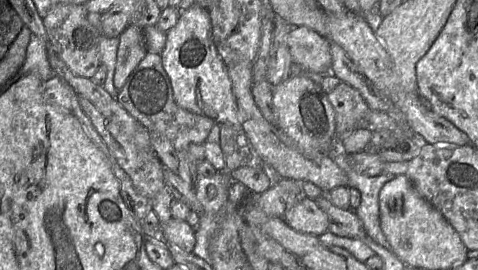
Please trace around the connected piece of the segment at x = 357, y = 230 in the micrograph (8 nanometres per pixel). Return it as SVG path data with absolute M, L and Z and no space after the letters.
M327 193L313 199L328 219L328 230L333 234L350 239L364 239L367 234L363 223L351 209L340 209L328 198Z

